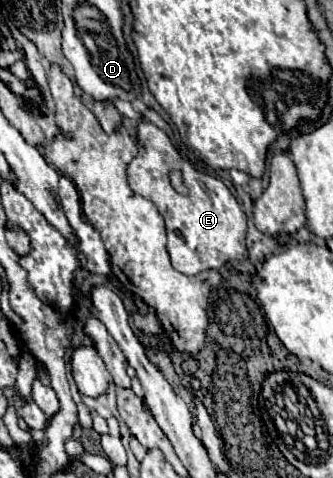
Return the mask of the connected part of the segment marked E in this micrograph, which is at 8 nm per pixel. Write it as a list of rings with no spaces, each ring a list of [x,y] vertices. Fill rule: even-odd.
[[[140,121],[138,128],[138,154],[128,164],[128,184],[130,188],[156,204],[158,212],[166,220],[168,234],[168,254],[172,266],[182,274],[198,274],[210,268],[220,268],[228,260],[242,260],[248,256],[240,240],[246,236],[246,214],[240,204],[226,188],[226,184],[210,174],[198,172],[184,160],[172,146],[170,138],[154,124]],[[170,172],[182,172],[182,182],[188,194],[174,190],[170,182]]]

